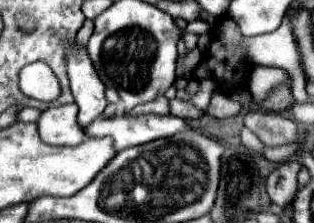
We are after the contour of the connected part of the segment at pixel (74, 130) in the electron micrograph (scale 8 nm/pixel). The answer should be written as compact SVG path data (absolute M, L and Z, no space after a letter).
M59 105L49 107L43 111L39 125L39 135L49 145L77 145L81 139L85 139L85 133L81 131L77 123L77 105Z

